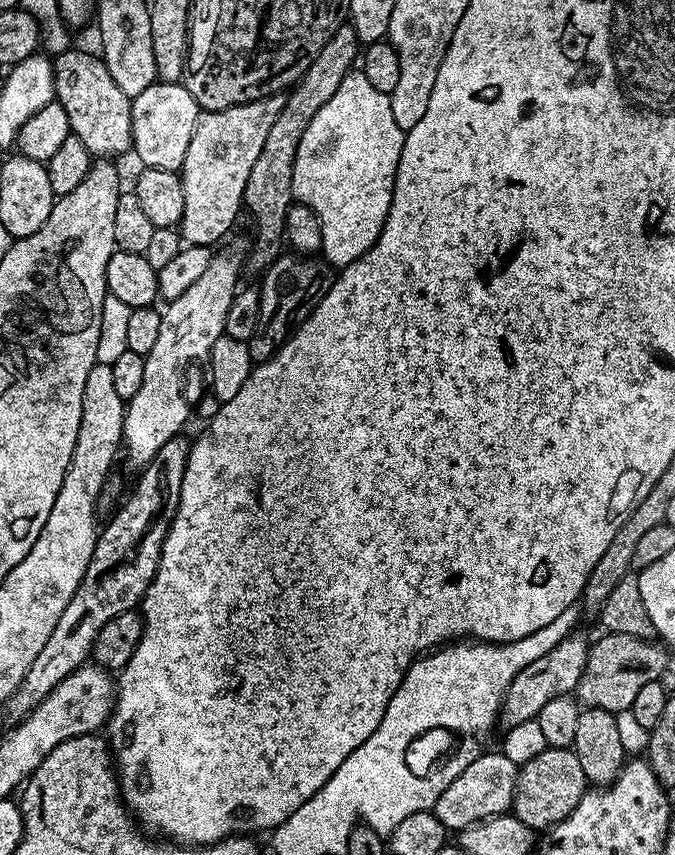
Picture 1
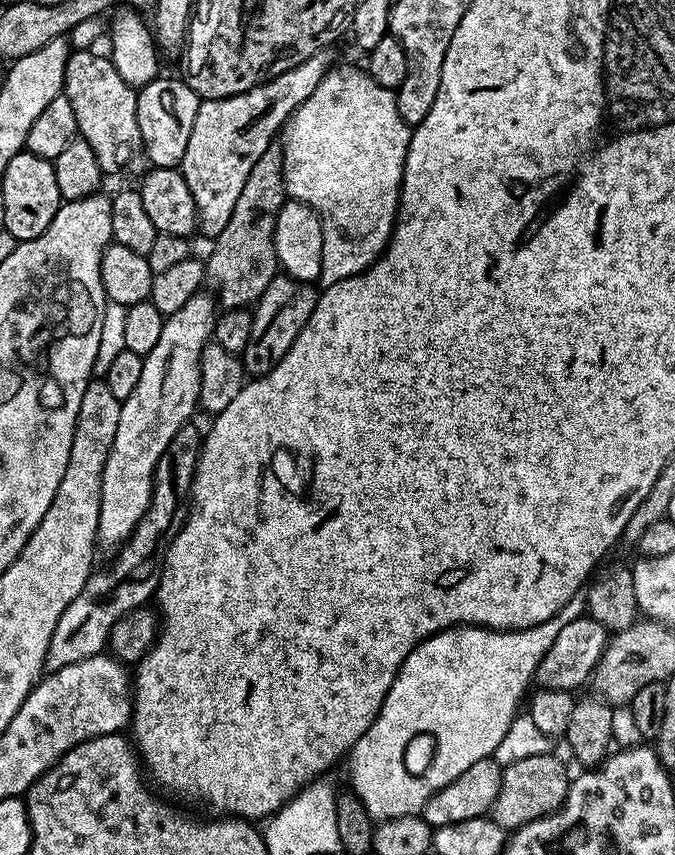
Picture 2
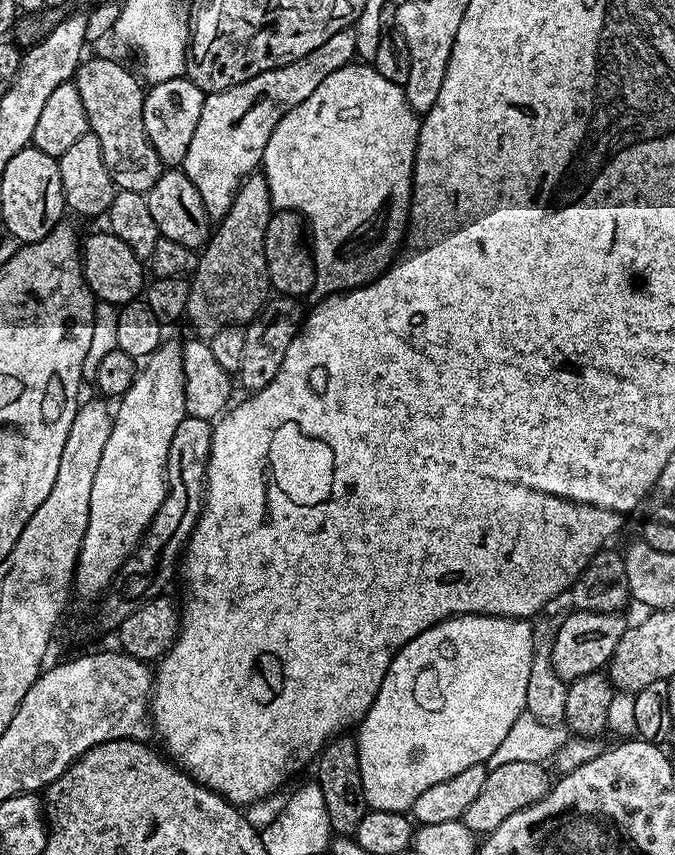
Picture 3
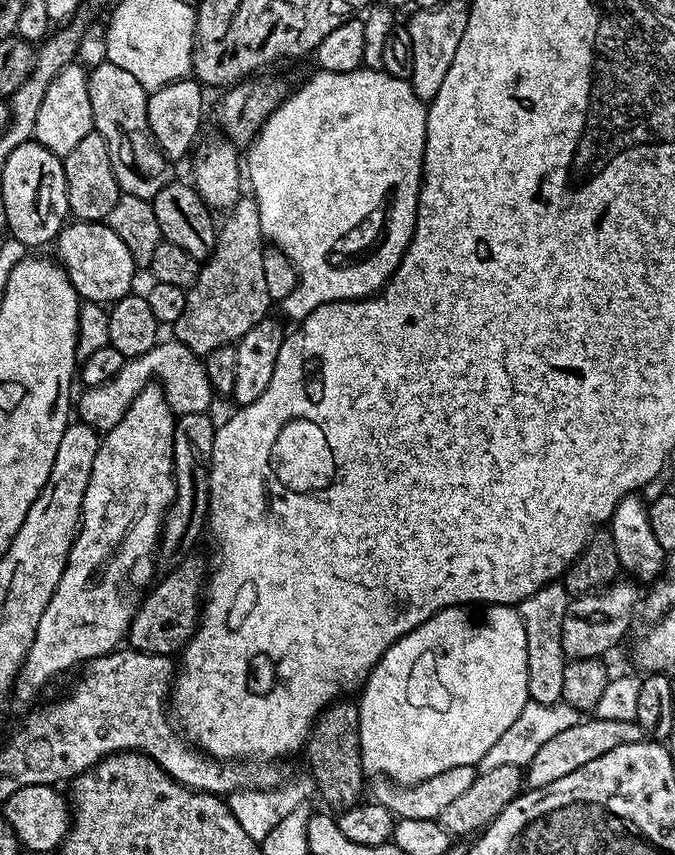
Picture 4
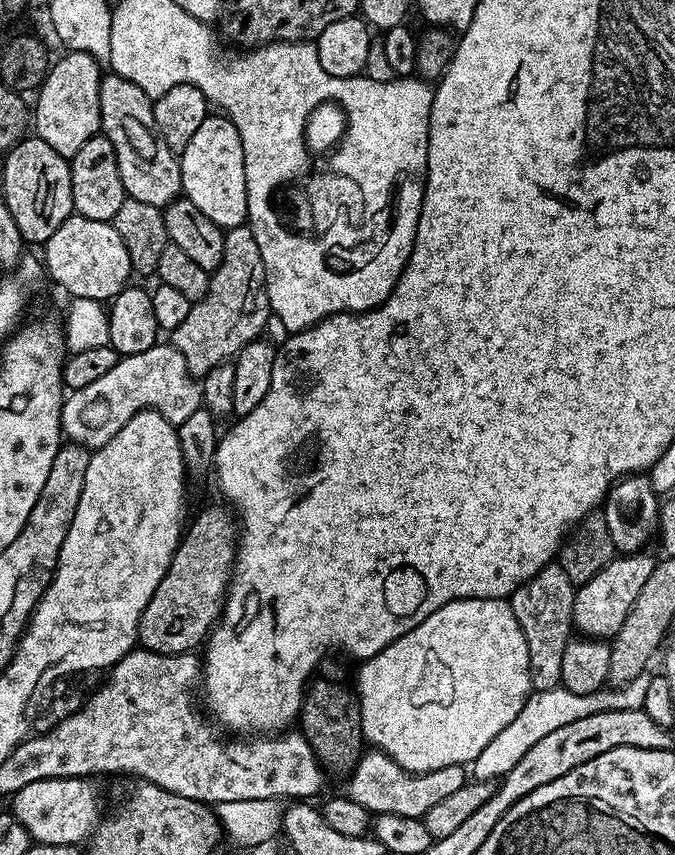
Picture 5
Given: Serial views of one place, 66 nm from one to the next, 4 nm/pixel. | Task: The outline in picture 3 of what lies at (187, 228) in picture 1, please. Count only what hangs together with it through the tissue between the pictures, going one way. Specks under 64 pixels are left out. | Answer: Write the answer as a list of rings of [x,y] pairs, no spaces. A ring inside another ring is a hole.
[[[343,28],[338,30],[338,34],[334,34],[334,38],[326,38],[326,42],[318,46],[318,50],[310,50],[310,54],[286,66],[266,70],[238,86],[230,86],[221,92],[209,92],[205,95],[202,114],[198,114],[198,126],[194,129],[194,138],[190,138],[190,150],[186,150],[182,170],[188,175],[190,182],[198,186],[198,194],[202,194],[202,206],[206,206],[213,221],[219,222],[226,210],[230,210],[240,185],[261,167],[266,142],[270,142],[270,134],[274,134],[280,119],[290,110],[294,110],[294,106],[306,102],[306,98],[310,98],[310,94],[318,90],[322,78],[330,78],[334,70],[353,63],[355,56],[355,31],[352,28]]]

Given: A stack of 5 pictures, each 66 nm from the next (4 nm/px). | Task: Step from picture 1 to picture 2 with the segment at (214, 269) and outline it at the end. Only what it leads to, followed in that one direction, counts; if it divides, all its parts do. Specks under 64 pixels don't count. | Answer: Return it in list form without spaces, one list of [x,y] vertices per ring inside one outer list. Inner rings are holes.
[[[204,295],[192,296],[190,302],[186,302],[186,306],[167,313],[158,343],[155,344],[154,350],[150,350],[150,354],[144,357],[142,374],[138,378],[134,394],[130,394],[130,398],[126,398],[120,405],[118,434],[114,434],[114,446],[102,470],[100,513],[96,531],[96,543],[101,549],[104,547],[115,550],[132,535],[134,526],[138,526],[142,514],[146,514],[148,509],[158,458],[162,458],[166,446],[170,446],[170,438],[174,438],[180,427],[193,419],[192,411],[197,411],[200,399],[200,354],[205,344],[213,339],[218,315],[217,301],[211,295],[208,295],[209,297]]]

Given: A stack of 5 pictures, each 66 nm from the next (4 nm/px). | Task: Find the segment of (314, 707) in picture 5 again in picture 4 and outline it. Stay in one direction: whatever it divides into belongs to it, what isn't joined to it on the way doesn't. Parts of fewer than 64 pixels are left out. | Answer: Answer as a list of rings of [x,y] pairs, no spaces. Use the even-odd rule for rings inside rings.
[[[341,698],[324,709],[312,726],[306,741],[308,768],[320,796],[332,810],[352,808],[366,796],[366,773],[360,749],[360,709],[348,698]]]

